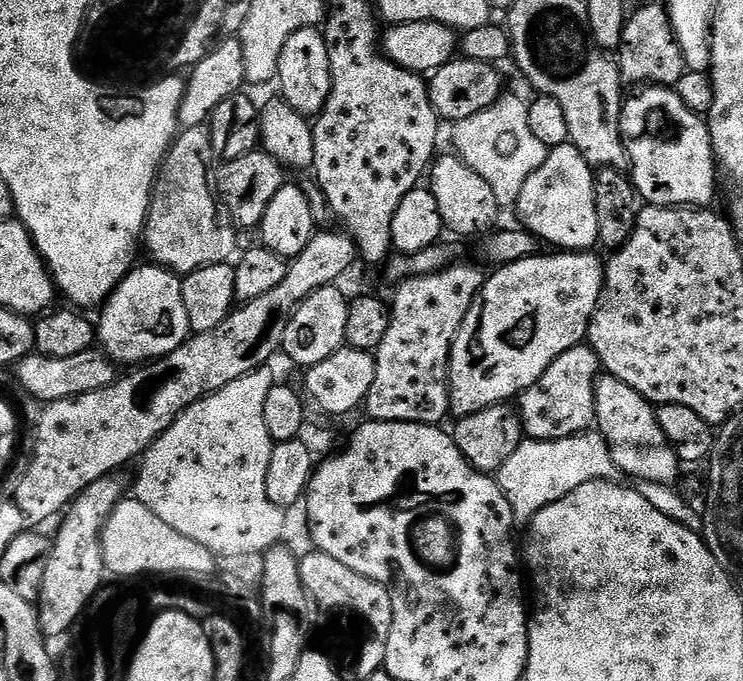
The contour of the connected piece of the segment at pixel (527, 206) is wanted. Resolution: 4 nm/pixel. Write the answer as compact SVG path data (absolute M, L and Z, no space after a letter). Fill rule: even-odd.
M571 142L558 146L549 151L546 162L526 178L522 190L518 194L514 211L520 215L519 223L536 237L537 241L553 244L553 249L565 252L587 252L595 249L600 243L598 234L598 206L594 186L596 185L596 172L588 164L582 153Z

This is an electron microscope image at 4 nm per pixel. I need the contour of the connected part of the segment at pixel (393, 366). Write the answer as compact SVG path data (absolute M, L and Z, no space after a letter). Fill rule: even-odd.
M453 262L441 272L426 276L409 276L399 285L396 297L390 300L392 324L386 330L386 338L374 349L376 373L374 386L366 401L367 419L375 422L406 422L407 424L443 425L450 416L450 394L448 393L448 363L452 357L452 343L456 341L456 331L466 318L474 298L482 290L486 279L476 264Z

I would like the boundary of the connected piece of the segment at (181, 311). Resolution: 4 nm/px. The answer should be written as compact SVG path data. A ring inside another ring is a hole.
M148 262L145 268L140 267L133 267L98 312L99 347L103 355L120 366L143 366L155 362L181 348L190 335L190 318L186 314L181 277L152 262Z

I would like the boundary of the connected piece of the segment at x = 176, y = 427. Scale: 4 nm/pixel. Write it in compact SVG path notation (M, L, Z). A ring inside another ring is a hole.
M265 366L254 370L250 374L238 378L238 382L230 382L230 386L222 386L222 390L194 402L175 420L170 426L170 430L163 432L149 446L138 464L140 473L136 476L135 499L142 501L154 514L158 514L158 518L162 518L162 522L166 522L166 526L174 526L174 530L178 530L178 534L186 534L186 538L194 538L194 542L202 542L202 546L206 546L206 550L216 553L217 557L220 558L230 555L261 555L267 552L268 549L277 547L281 543L284 534L283 518L285 509L274 506L274 502L270 502L270 498L266 498L266 469L270 466L273 443L270 438L270 430L266 430L266 418L262 418L262 413L266 410L266 394L270 394L274 383L274 377L272 377L270 369L271 367Z

